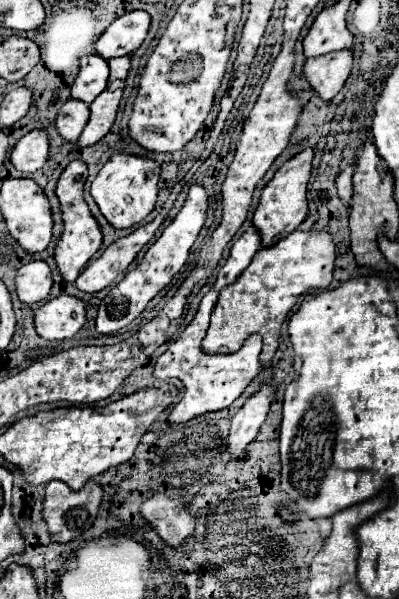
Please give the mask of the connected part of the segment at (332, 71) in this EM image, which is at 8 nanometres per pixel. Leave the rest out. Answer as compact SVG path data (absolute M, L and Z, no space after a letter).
M340 50L332 54L322 54L308 58L302 68L302 76L308 80L310 88L322 100L332 100L344 86L352 68L352 52Z

